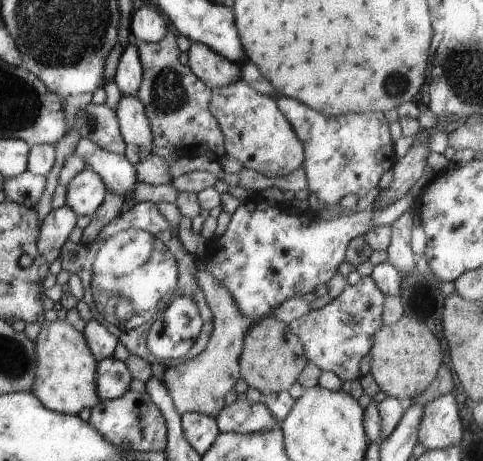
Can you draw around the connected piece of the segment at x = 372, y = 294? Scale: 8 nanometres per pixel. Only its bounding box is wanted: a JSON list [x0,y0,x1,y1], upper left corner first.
[289,276,385,383]

